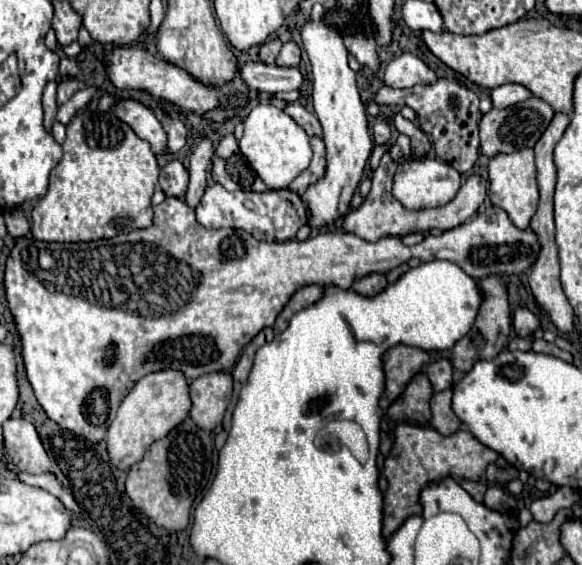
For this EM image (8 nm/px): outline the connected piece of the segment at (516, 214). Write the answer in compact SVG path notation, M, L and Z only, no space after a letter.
M525 147L521 151L495 155L495 157L491 157L487 169L488 197L491 199L491 203L505 209L509 219L519 229L527 229L529 221L531 221L531 217L537 209L537 201L539 201L539 189L537 189L537 179L535 179L535 163L533 163L533 149Z

